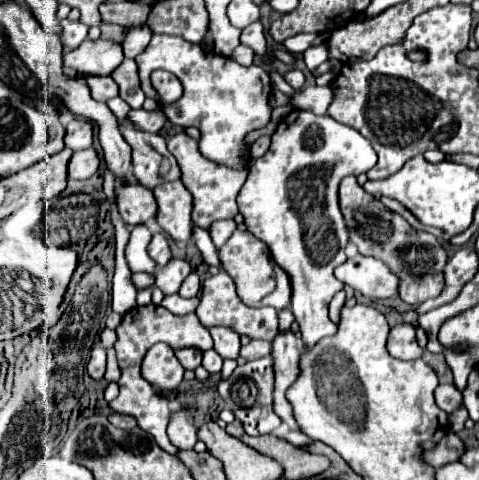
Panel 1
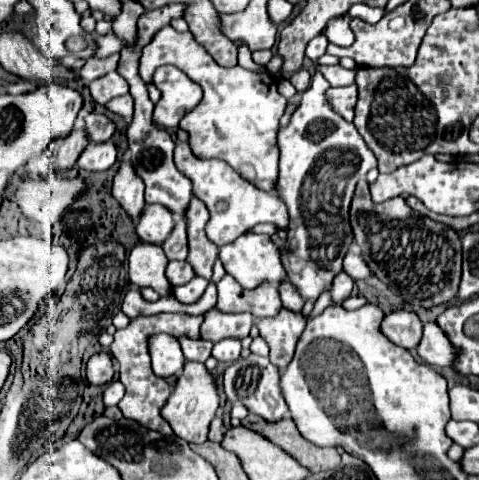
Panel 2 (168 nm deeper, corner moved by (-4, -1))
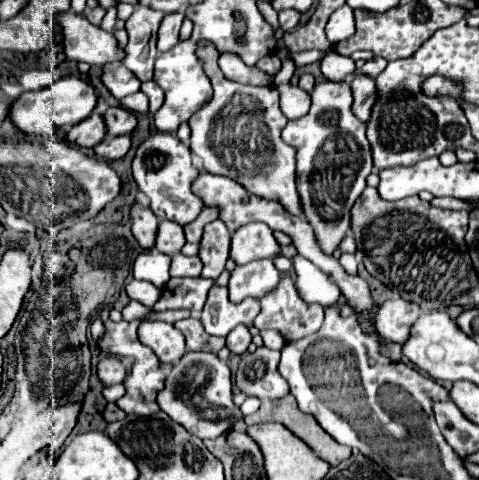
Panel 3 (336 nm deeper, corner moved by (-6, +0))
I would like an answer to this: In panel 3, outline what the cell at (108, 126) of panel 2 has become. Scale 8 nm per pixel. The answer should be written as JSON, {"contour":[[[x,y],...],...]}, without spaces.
{"contour":[[[110,107],[102,113],[104,117],[104,125],[106,125],[106,133],[108,135],[126,135],[136,127],[136,117],[134,113],[120,109],[120,107]]]}

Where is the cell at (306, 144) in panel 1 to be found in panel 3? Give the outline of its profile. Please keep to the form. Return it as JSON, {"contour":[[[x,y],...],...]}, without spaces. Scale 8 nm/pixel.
{"contour":[[[320,81],[314,85],[314,91],[310,95],[312,95],[310,111],[300,119],[288,121],[288,125],[282,129],[282,139],[284,143],[296,149],[296,185],[304,217],[314,229],[316,243],[320,245],[320,249],[326,255],[334,255],[334,251],[340,247],[342,239],[350,231],[350,209],[364,191],[366,177],[372,171],[372,151],[364,133],[366,125],[358,121],[350,111],[352,93],[348,85],[336,81]]]}

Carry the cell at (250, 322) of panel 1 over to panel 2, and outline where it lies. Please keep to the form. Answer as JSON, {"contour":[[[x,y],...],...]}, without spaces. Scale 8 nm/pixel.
{"contour":[[[230,274],[218,282],[216,308],[222,312],[250,312],[256,318],[276,316],[282,308],[278,288],[274,284],[260,284],[258,288],[242,288]]]}

